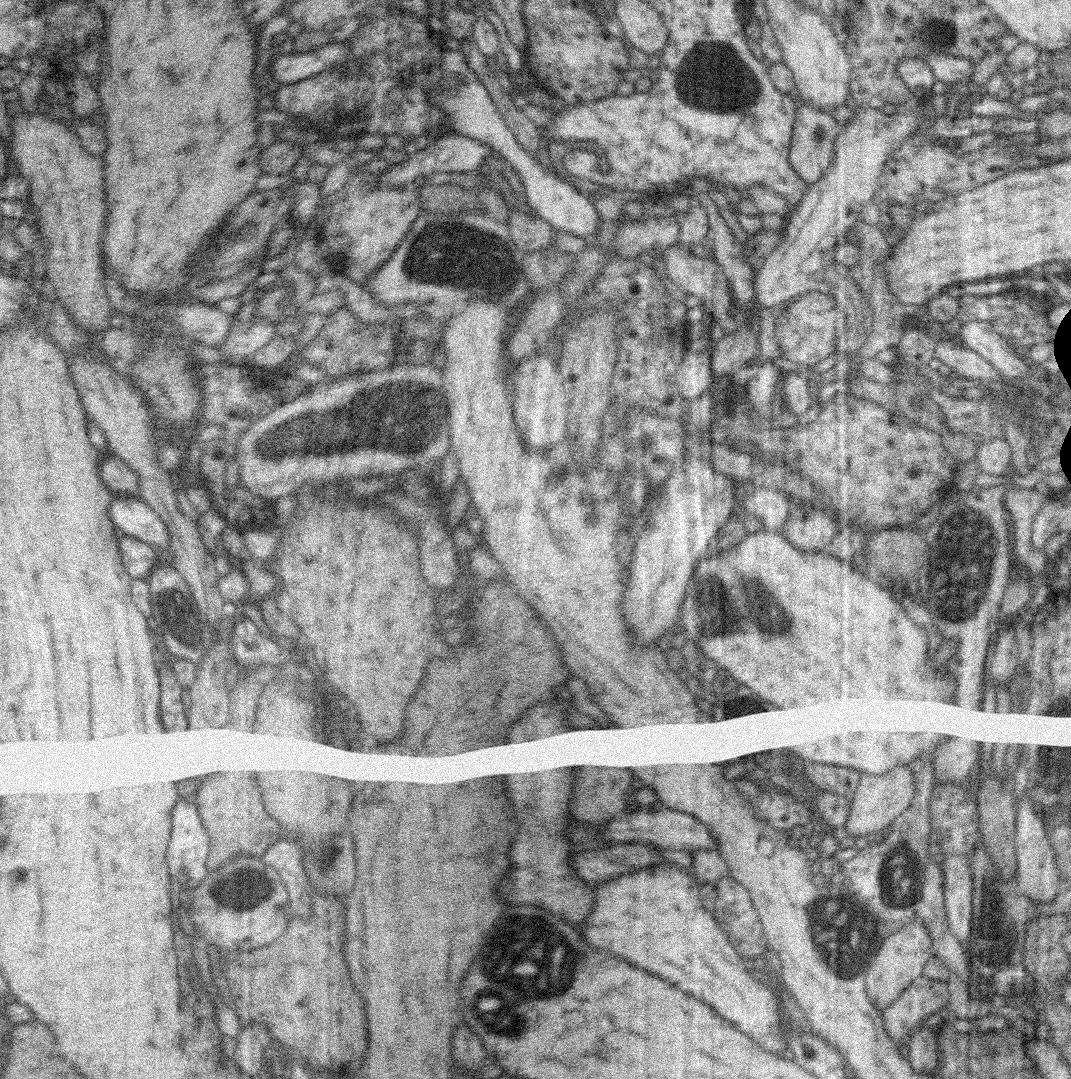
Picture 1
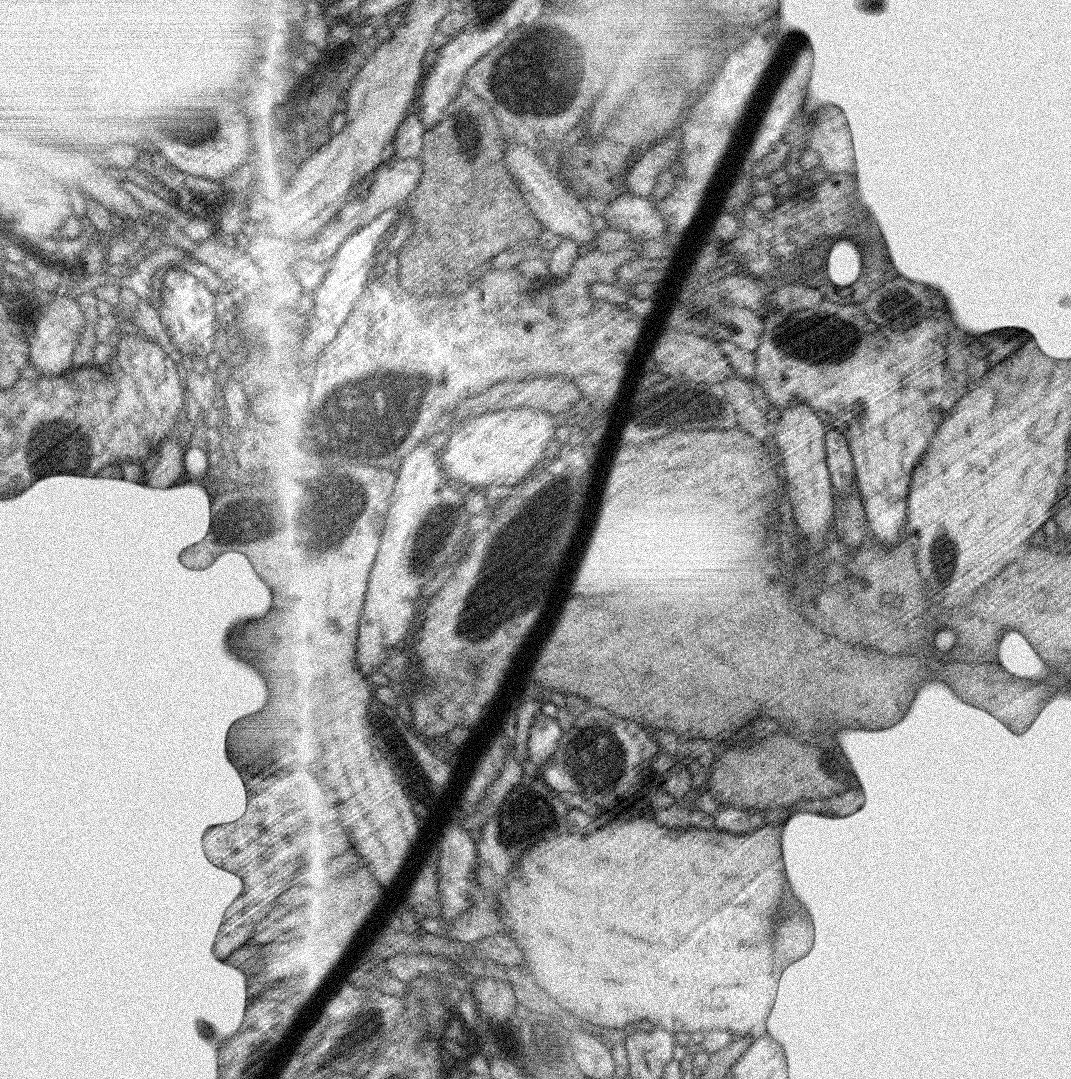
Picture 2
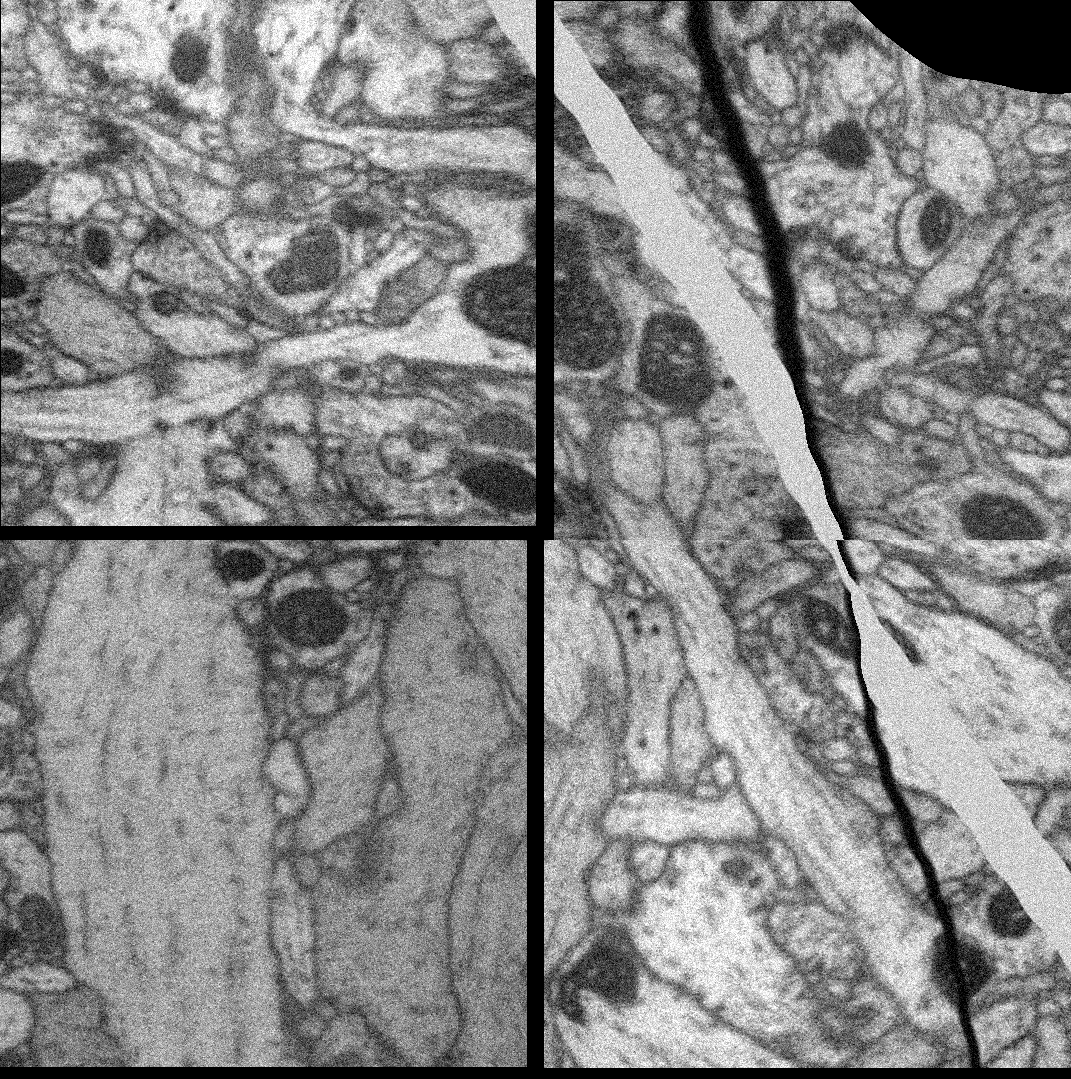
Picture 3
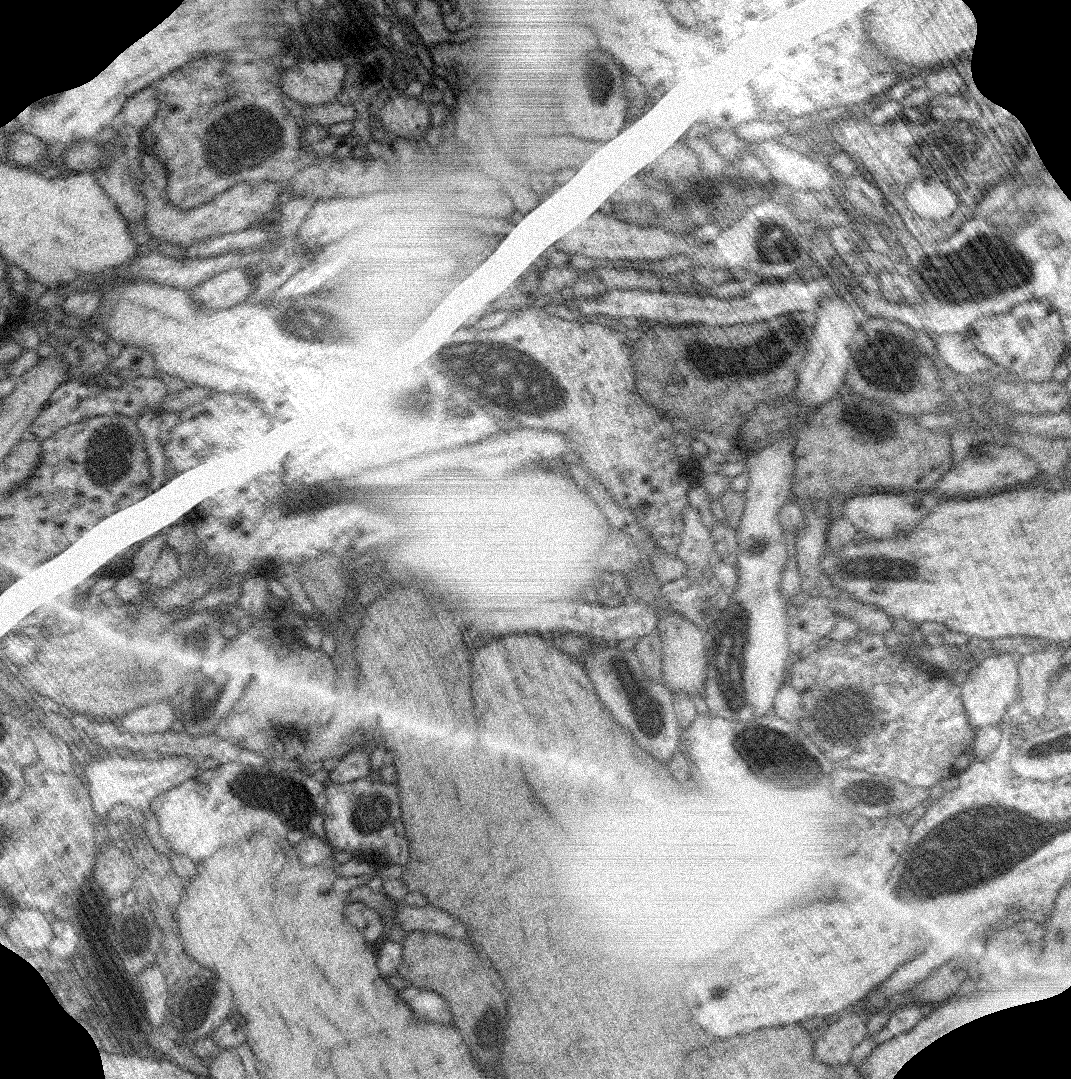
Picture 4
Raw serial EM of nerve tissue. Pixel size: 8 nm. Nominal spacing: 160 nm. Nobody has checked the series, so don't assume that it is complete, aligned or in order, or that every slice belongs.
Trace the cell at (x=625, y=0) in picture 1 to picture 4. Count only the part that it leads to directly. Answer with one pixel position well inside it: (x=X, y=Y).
(x=313, y=83)

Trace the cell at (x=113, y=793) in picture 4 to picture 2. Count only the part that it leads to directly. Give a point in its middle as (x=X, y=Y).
(x=459, y=852)

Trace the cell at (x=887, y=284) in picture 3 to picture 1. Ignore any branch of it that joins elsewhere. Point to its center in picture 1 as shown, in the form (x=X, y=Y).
(x=769, y=202)

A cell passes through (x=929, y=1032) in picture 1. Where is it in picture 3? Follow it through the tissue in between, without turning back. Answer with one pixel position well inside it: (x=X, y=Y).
(x=1052, y=1063)

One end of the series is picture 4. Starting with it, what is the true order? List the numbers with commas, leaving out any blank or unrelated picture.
4, 2, 3, 1

